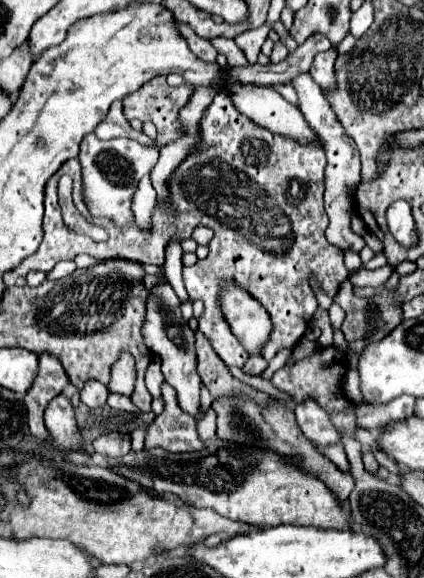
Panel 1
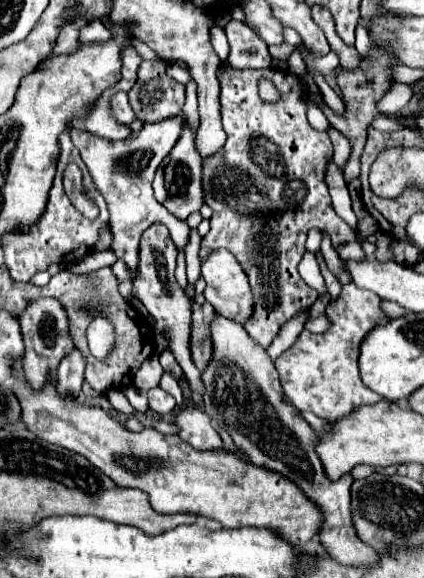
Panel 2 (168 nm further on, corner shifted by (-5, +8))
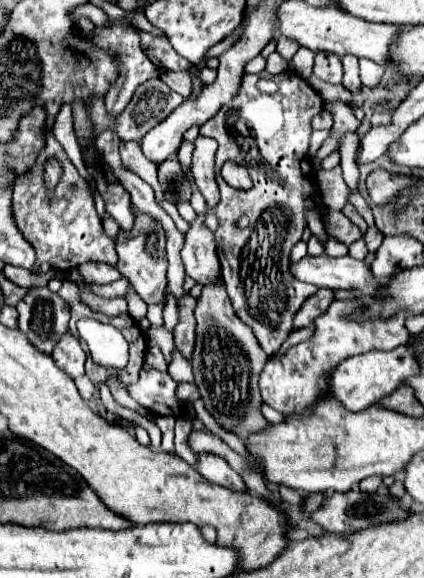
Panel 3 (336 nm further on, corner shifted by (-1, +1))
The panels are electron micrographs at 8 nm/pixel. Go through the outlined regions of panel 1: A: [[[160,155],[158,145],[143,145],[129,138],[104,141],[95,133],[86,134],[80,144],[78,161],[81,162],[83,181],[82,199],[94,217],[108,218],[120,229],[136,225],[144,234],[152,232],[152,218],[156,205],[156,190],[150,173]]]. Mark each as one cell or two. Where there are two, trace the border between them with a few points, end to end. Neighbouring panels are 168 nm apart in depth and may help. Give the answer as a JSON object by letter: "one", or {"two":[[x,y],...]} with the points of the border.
{"A":{"two":[[149,175],[146,174],[139,181],[132,196],[131,208],[134,213],[135,223]]}}

